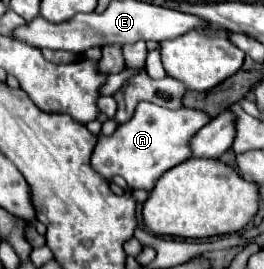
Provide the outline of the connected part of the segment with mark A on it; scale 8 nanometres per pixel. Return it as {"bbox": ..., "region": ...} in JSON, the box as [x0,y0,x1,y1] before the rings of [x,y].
{"bbox":[91,102,211,190],"region":[[[139,102],[129,122],[119,124],[111,136],[103,136],[103,134],[97,136],[97,144],[91,154],[91,168],[97,174],[101,174],[107,182],[111,182],[113,176],[123,176],[133,190],[137,188],[151,190],[155,180],[163,172],[185,162],[191,156],[189,140],[209,120],[211,118],[199,110],[191,110],[191,108],[167,110],[151,102]]]}

